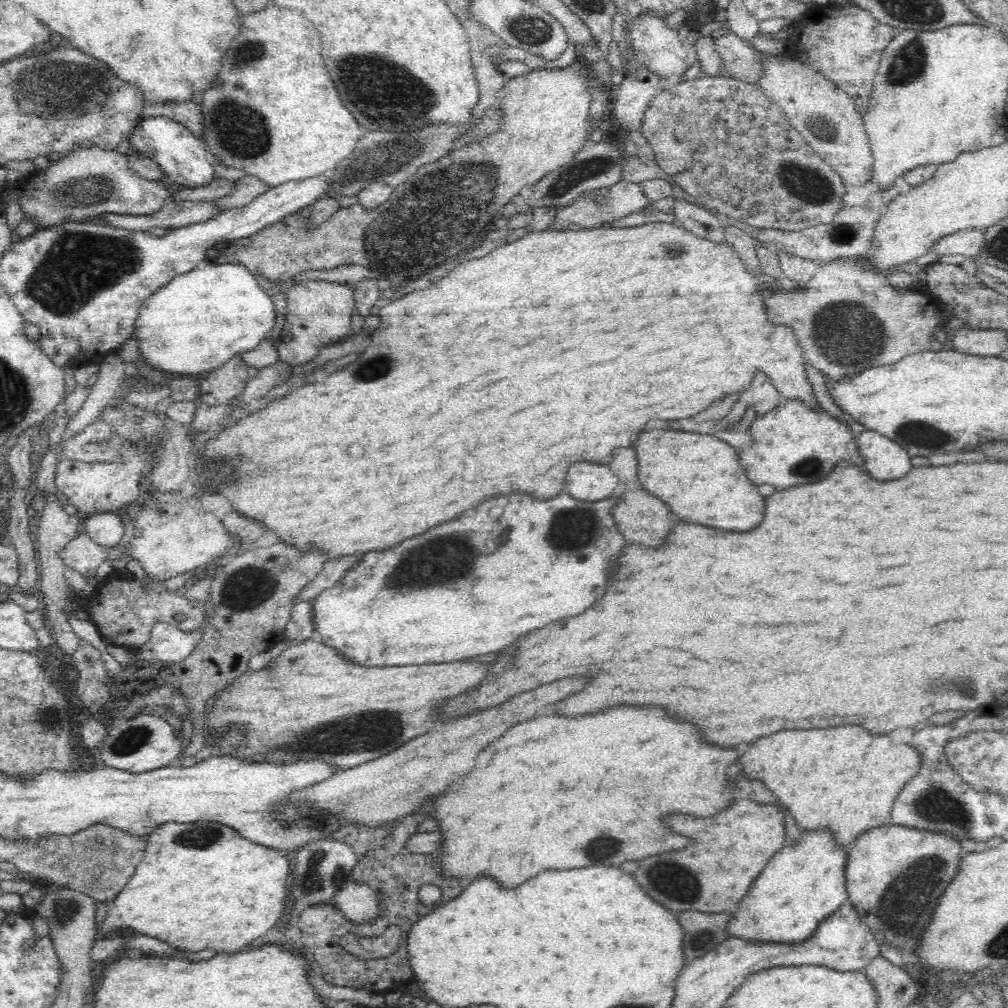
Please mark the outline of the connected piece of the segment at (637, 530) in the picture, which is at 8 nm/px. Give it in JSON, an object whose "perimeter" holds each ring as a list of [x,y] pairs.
{"perimeter":[[[644,490],[619,494],[618,504],[612,515],[626,542],[652,548],[662,546],[670,530],[678,522],[672,512],[668,520],[668,506],[660,498]]]}

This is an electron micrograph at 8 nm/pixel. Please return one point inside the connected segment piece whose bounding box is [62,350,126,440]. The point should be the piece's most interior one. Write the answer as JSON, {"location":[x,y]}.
{"location":[103,392]}

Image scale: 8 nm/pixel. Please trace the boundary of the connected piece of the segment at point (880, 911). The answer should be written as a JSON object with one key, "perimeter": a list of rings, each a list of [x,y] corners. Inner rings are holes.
{"perimeter":[[[883,825],[859,836],[846,860],[846,891],[848,900],[858,911],[860,920],[870,927],[880,944],[896,946],[900,952],[914,954],[920,946],[922,934],[932,922],[932,914],[938,906],[948,884],[954,880],[963,855],[960,840],[952,834],[915,829],[908,826]]]}

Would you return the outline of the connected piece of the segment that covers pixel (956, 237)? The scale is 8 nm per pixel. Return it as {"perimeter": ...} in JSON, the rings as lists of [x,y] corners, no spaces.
{"perimeter":[[[968,228],[943,236],[931,248],[931,252],[940,255],[962,254],[974,258],[984,244],[985,228]]]}

